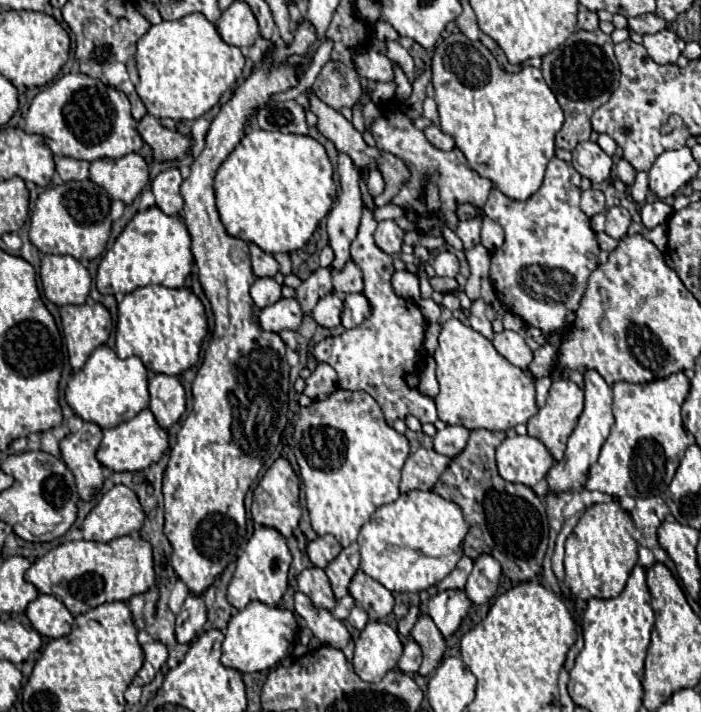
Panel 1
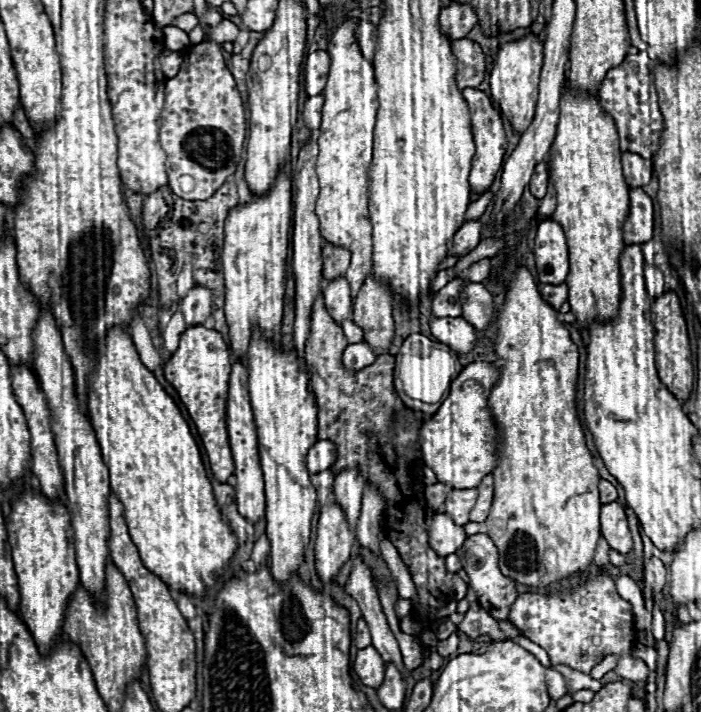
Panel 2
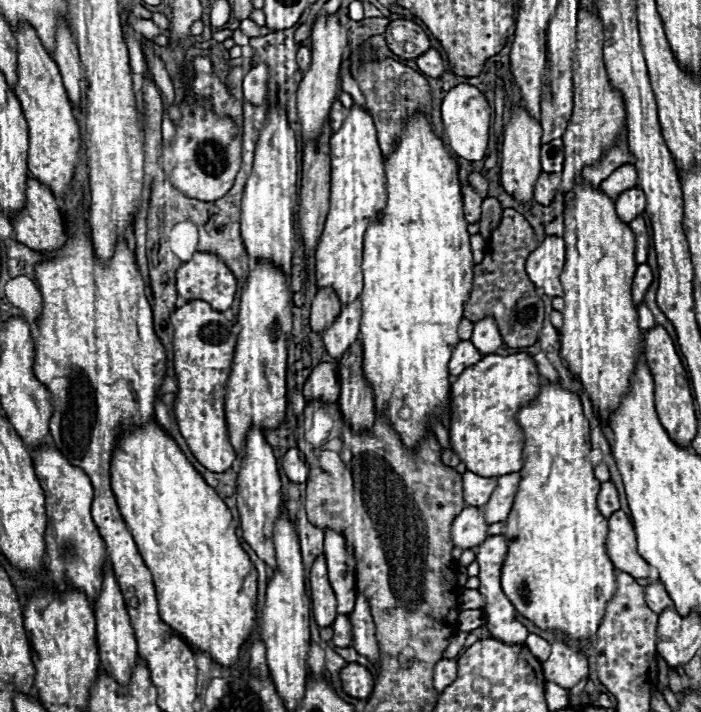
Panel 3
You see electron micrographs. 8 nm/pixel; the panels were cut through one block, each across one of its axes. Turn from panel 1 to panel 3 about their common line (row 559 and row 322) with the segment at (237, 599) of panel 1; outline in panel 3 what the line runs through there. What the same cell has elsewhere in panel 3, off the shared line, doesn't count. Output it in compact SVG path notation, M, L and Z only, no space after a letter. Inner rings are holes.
M258 262L244 284L238 310L238 344L226 388L226 424L230 434L230 444L236 450L236 456L242 460L244 440L250 428L276 430L286 414L287 401L287 358L288 340L292 330L292 312L290 312L290 294L288 282L276 266Z

